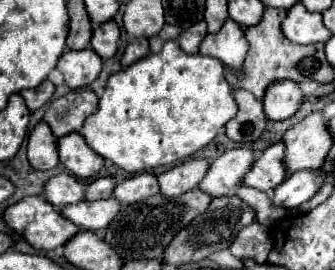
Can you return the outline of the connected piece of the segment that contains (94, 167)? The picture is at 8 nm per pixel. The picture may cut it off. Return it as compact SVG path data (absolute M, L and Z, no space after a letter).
M68 134L58 138L58 154L60 162L78 178L92 178L100 172L104 158L90 150L80 134Z

